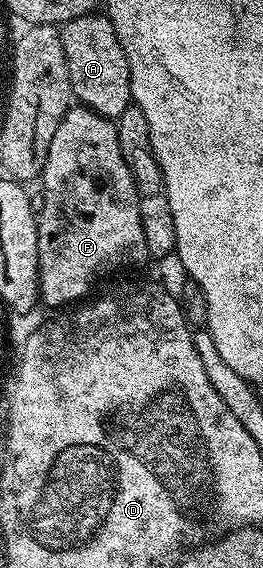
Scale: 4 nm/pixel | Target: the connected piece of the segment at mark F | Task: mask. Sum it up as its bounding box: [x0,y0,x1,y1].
[37,106,150,309]

